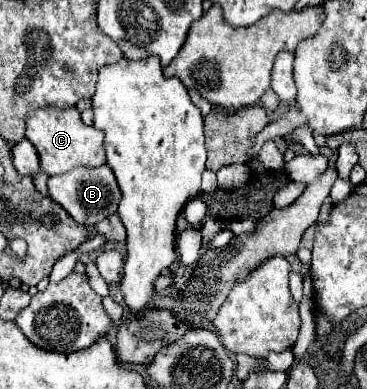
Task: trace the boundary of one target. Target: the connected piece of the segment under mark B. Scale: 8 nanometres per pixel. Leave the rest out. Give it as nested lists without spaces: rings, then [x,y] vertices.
[[[107,164],[99,166],[97,170],[71,170],[69,174],[63,174],[57,178],[51,176],[47,186],[49,186],[49,196],[57,200],[59,206],[63,206],[65,212],[75,222],[85,224],[85,226],[95,226],[97,222],[101,222],[101,218],[115,214],[119,208],[119,200],[121,200],[117,180]]]

